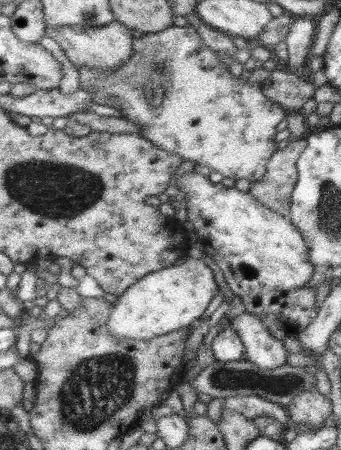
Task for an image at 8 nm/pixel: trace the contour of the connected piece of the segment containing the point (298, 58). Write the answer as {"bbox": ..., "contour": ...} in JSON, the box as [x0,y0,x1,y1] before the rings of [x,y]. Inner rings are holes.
{"bbox":[285,17,316,72],"contour":[[[294,17],[285,38],[288,50],[287,64],[290,72],[296,72],[304,66],[311,45],[314,43],[316,20]]]}

